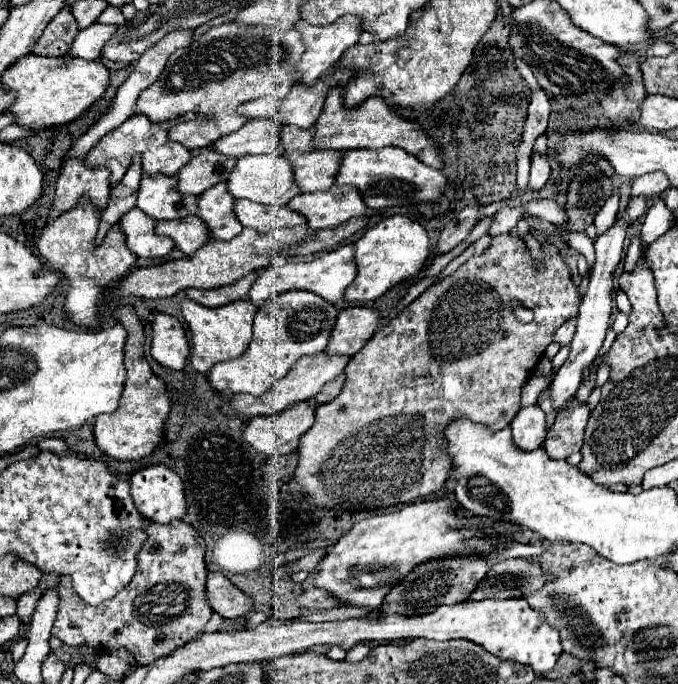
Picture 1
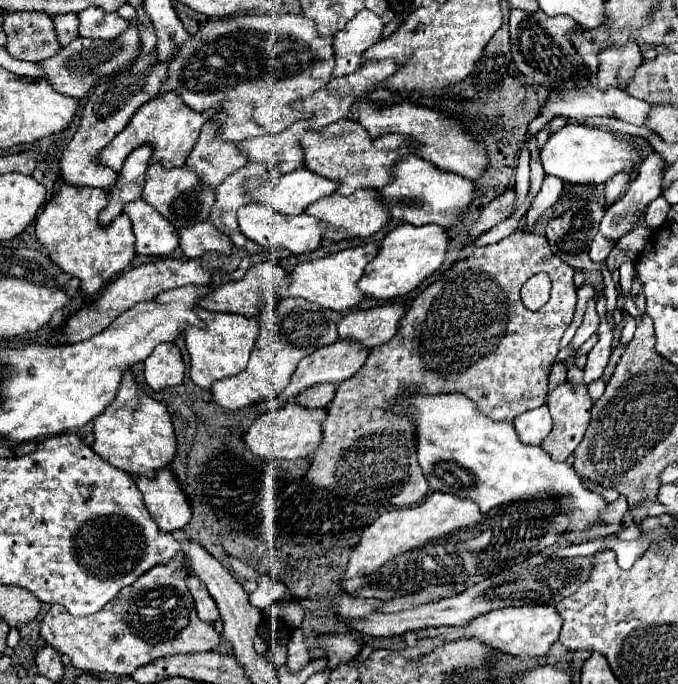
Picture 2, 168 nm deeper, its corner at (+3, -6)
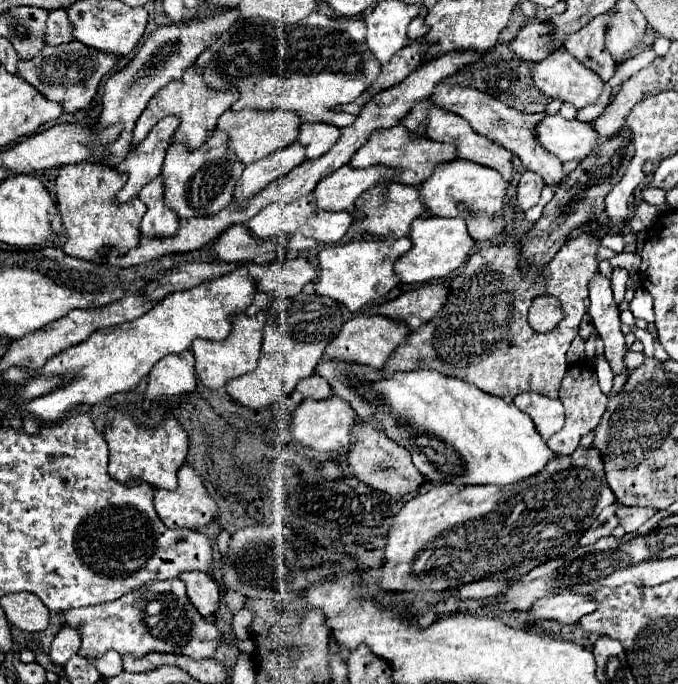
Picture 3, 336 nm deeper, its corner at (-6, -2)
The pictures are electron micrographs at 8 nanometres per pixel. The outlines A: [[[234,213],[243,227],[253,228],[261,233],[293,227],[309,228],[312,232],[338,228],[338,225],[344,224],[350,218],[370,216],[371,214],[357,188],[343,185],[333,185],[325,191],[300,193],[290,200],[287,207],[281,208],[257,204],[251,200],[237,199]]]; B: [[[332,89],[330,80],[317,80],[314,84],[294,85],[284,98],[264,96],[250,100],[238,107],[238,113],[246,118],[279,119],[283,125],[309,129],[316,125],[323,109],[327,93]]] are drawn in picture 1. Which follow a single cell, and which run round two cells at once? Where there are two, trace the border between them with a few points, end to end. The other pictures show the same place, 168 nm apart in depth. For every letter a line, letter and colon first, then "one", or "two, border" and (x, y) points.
A: two, border (286, 207), (297, 211), (306, 220), (308, 227)
B: one

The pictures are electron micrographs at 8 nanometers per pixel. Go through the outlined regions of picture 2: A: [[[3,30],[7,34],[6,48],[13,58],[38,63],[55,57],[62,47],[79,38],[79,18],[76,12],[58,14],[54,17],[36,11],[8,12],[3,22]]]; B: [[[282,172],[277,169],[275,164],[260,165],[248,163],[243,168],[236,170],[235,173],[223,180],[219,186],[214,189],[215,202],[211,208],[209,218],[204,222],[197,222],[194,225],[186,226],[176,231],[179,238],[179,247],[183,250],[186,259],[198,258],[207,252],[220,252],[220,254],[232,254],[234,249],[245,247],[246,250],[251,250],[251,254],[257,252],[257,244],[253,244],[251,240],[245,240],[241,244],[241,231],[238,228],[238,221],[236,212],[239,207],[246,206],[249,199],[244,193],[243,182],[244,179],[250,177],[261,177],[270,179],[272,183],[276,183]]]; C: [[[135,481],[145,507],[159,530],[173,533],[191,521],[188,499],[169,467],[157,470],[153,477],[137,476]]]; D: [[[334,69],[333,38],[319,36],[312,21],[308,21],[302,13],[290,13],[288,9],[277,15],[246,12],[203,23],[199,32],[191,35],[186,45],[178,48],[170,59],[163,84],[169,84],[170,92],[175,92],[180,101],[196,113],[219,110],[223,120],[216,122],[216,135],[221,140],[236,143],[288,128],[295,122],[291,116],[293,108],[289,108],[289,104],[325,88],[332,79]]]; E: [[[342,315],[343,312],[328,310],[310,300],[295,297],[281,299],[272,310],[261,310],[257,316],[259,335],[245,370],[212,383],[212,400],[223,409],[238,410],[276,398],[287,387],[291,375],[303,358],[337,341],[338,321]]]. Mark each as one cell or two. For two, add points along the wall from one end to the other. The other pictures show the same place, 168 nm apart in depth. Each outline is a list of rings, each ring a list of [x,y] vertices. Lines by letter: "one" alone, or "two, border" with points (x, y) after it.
A: two, border (54, 17), (54, 29), (58, 42), (62, 46)
B: two, border (207, 219), (230, 240), (234, 248)
C: one
D: one
E: one

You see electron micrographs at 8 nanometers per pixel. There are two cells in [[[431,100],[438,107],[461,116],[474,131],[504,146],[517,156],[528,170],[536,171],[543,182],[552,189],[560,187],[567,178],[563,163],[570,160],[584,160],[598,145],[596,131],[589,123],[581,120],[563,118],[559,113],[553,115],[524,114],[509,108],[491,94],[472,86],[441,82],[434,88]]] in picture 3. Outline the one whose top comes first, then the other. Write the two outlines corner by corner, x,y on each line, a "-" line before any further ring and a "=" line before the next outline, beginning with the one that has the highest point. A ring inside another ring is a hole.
445,82
437,84
433,90
431,100
434,101
436,106
464,118
478,134
482,134
504,146
506,150
517,156
522,161
522,165
528,170
531,169
540,174
545,185
555,189
560,187
567,178
567,174
563,171
562,161
556,158
554,154
548,153
533,135
533,127
536,126
537,122
540,122
540,119
544,118
545,113
533,115
517,112
514,108
509,108
506,104
496,100
491,94
472,86
452,85
=
559,113
544,115
533,127
533,135
548,153
554,154
562,163
584,160
599,142
589,123
567,120

